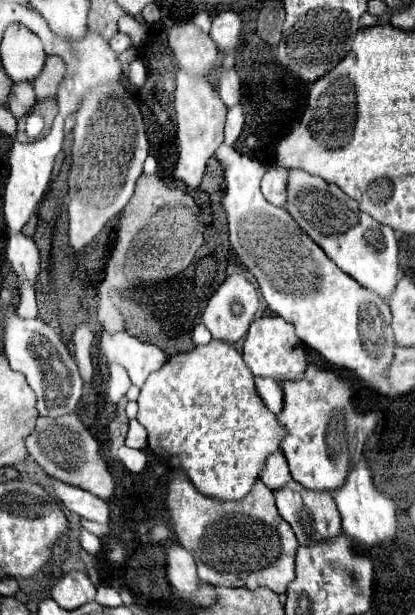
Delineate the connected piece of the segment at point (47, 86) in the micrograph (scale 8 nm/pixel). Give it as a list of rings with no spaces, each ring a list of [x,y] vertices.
[[[47,56],[43,72],[33,80],[37,100],[55,96],[61,80],[63,80],[63,74],[65,74],[65,62],[59,56]]]

